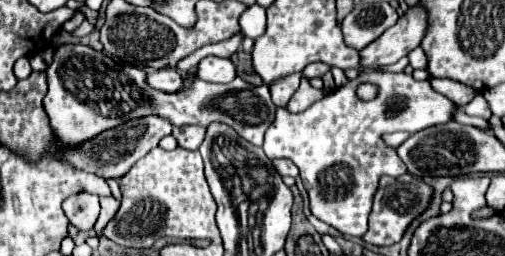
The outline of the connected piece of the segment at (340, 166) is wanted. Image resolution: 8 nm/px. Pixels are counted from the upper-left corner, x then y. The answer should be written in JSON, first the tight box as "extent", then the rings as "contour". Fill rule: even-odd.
{"extent":[263,71,455,237],"contour":[[[365,71],[357,79],[349,81],[347,85],[337,87],[335,91],[327,93],[321,101],[313,103],[303,113],[293,115],[287,109],[277,109],[275,121],[265,133],[263,151],[269,159],[287,157],[299,167],[303,185],[309,193],[309,209],[319,221],[331,225],[341,235],[363,237],[367,231],[367,217],[371,213],[371,197],[375,195],[375,187],[379,187],[379,179],[383,175],[399,177],[399,175],[407,173],[407,169],[398,157],[396,150],[388,149],[391,147],[383,142],[383,135],[395,133],[395,131],[421,131],[421,129],[431,127],[431,125],[447,123],[449,119],[453,119],[453,111],[455,111],[455,103],[449,101],[447,97],[443,97],[441,93],[433,91],[429,81],[415,81],[407,73]],[[365,81],[375,83],[379,87],[377,99],[373,99],[373,101],[357,99],[355,89],[359,83],[365,83]]]}

